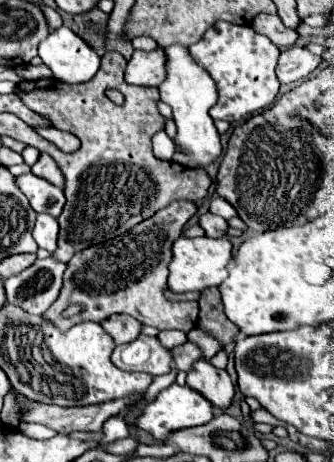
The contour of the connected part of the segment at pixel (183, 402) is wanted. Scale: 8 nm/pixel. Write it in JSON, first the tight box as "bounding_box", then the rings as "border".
{"bounding_box":[136,383,214,439],"border":[[[172,383],[168,389],[160,391],[160,395],[144,407],[142,415],[136,419],[136,425],[144,431],[148,431],[154,439],[166,439],[170,431],[184,429],[184,427],[196,427],[196,425],[206,425],[214,417],[214,405],[204,397],[198,395],[198,391],[190,389],[188,385],[178,385]]]}

